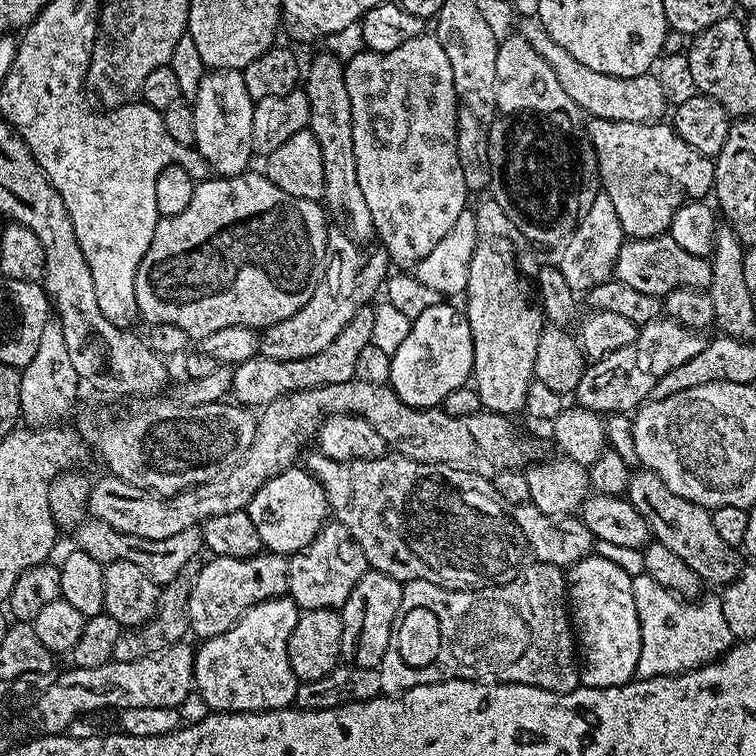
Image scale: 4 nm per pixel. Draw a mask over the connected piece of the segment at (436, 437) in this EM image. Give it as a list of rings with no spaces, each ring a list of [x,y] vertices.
[[[354,379],[338,382],[334,386],[298,390],[265,404],[256,422],[256,437],[250,450],[246,450],[244,457],[219,480],[175,492],[173,496],[162,496],[119,480],[117,476],[104,474],[90,490],[89,513],[127,536],[161,540],[174,538],[174,534],[182,534],[182,530],[203,525],[212,516],[245,511],[254,494],[258,494],[270,478],[293,467],[301,459],[302,453],[309,447],[308,439],[319,433],[324,417],[333,414],[361,416],[374,426],[374,430],[378,430],[378,434],[382,434],[385,445],[397,456],[427,464],[465,468],[481,478],[491,478],[507,468],[523,469],[536,452],[535,446],[526,437],[519,436],[507,421],[509,419],[499,412],[481,410],[454,418],[440,411],[439,407],[406,406],[406,402],[402,402],[388,384],[371,384]]]

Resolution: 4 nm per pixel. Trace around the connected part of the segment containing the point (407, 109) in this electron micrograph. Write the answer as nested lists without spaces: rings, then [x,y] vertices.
[[[435,34],[410,38],[410,42],[402,42],[402,46],[398,46],[396,50],[390,50],[389,52],[363,50],[344,64],[346,94],[350,94],[354,166],[358,172],[358,187],[362,189],[362,195],[366,198],[366,207],[370,210],[370,218],[376,227],[375,235],[378,240],[380,236],[379,243],[388,251],[389,261],[395,267],[397,264],[398,267],[396,268],[400,270],[415,269],[417,262],[422,258],[426,258],[426,254],[430,254],[430,250],[434,250],[434,246],[438,246],[438,242],[442,242],[442,238],[446,238],[450,226],[454,226],[454,222],[458,222],[458,214],[462,214],[469,207],[470,193],[466,182],[462,178],[462,166],[458,158],[458,150],[452,152],[452,160],[448,160],[448,164],[432,164],[432,156],[424,156],[424,144],[428,144],[428,140],[424,140],[424,88],[436,88],[436,72],[448,72],[449,68],[450,58],[446,58],[446,50],[442,50]]]

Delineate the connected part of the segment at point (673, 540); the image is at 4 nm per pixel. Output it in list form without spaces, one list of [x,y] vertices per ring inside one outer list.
[[[647,470],[633,471],[626,498],[632,503],[634,510],[638,510],[642,518],[646,518],[648,531],[655,543],[666,546],[666,550],[674,550],[674,554],[678,554],[678,558],[682,558],[682,562],[686,562],[686,566],[690,566],[690,570],[694,570],[701,581],[708,583],[709,580],[712,584],[723,586],[740,575],[741,553],[716,533],[711,511],[686,498],[678,498],[678,494],[670,491],[666,482],[658,478],[658,474]]]

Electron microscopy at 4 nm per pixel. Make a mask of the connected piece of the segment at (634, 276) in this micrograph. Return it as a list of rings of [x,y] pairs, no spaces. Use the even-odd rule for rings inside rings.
[[[670,235],[651,236],[645,240],[625,239],[616,258],[615,279],[626,286],[634,286],[634,290],[642,290],[642,294],[654,294],[661,298],[676,288],[707,289],[712,282],[712,266],[705,257],[686,254],[678,242]]]

